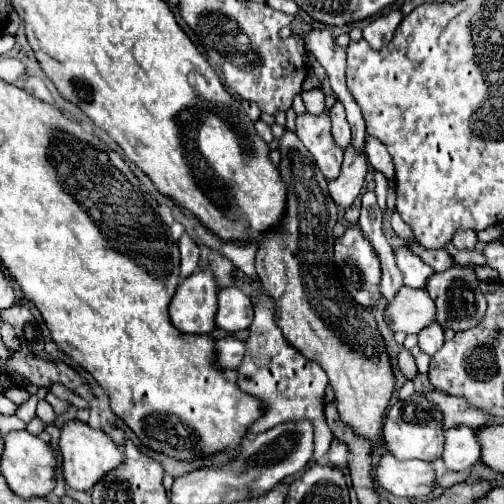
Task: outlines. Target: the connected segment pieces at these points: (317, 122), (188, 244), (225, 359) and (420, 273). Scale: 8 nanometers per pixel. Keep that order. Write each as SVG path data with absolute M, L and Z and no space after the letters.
M324 110L320 116L306 114L304 120L296 120L296 128L308 128L308 144L304 144L318 168L326 178L336 178L342 164L342 150L336 148L332 134L330 134L330 120L328 110Z
M184 232L180 242L180 278L188 278L190 274L196 272L198 266L198 244Z
M220 338L216 340L216 362L220 368L236 368L240 356L244 354L244 346L240 340L234 338Z
M400 246L394 248L394 256L396 256L396 266L400 268L400 272L404 274L404 284L412 286L412 288L422 288L426 284L426 278L432 276L432 268L428 268L418 256L414 256L408 248Z

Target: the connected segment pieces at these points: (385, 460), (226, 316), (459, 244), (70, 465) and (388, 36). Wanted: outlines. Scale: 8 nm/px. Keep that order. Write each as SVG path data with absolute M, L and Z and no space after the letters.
M392 454L378 456L374 484L394 496L416 498L434 490L434 470L424 460L396 460Z
M220 288L218 290L218 312L216 328L226 332L246 330L252 322L252 302L246 292L240 288Z
M458 232L456 238L452 238L452 244L458 248L458 250L472 250L476 246L478 238L474 232Z
M70 420L62 424L58 444L60 444L62 458L64 458L62 468L64 468L66 486L72 490L90 490L92 484L96 484L96 480L100 480L108 470L118 468L124 460L124 454L120 452L120 448L112 442L108 434L104 434L102 430L90 428L88 424L80 420Z
M400 10L382 14L363 29L363 38L372 48L382 48L384 44L388 44L392 40L394 30L400 24L400 20L402 20Z

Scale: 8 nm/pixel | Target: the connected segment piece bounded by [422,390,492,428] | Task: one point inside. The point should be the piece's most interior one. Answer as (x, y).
(454, 412)

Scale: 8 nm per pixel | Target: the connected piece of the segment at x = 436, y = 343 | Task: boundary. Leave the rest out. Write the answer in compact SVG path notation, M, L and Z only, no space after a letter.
M432 322L426 328L422 328L422 332L418 332L418 348L428 356L434 356L442 344L444 344L444 330L440 328L438 322Z

